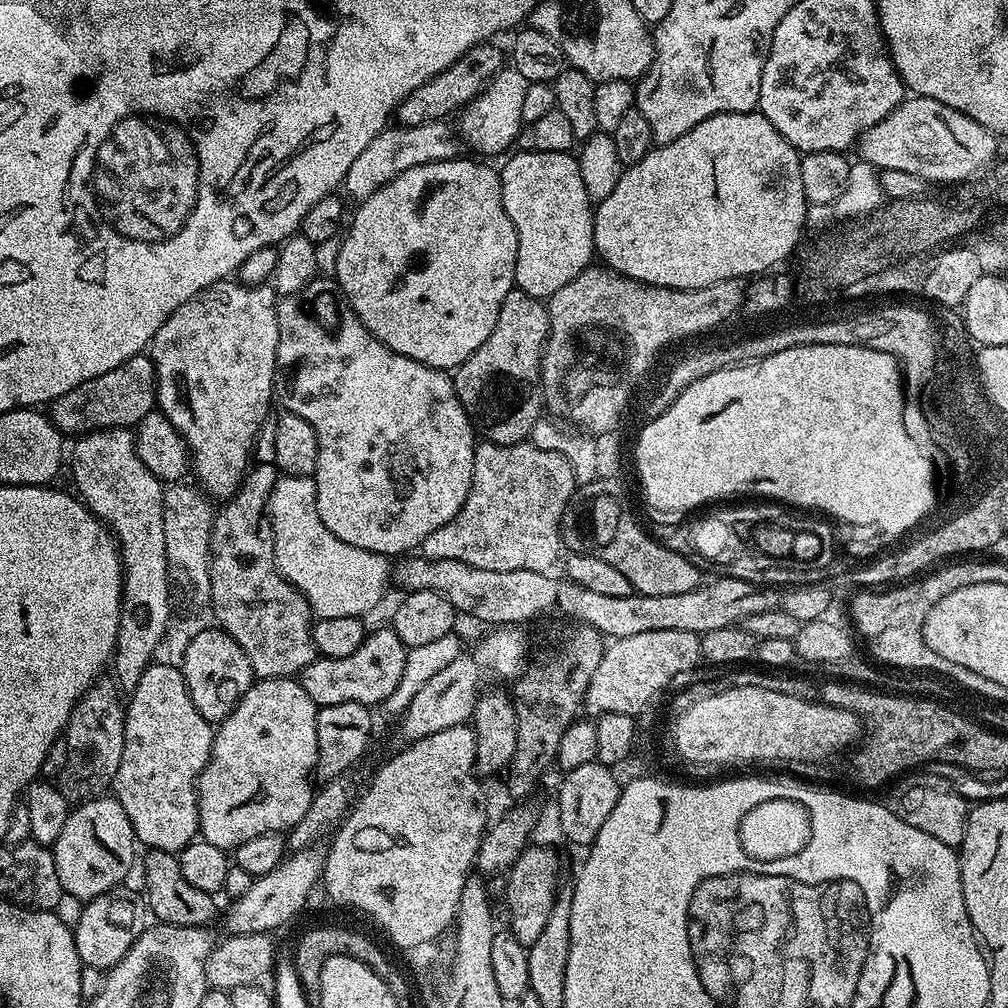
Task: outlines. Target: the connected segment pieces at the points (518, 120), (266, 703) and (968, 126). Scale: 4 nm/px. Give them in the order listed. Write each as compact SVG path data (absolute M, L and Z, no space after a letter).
M508 66L491 80L480 95L462 109L459 113L459 131L468 135L468 140L480 152L488 156L496 156L499 152L507 153L511 144L517 143L520 129L524 124L522 118L522 102L526 98L529 82L518 74L515 68Z
M292 678L257 679L246 690L236 709L219 721L212 738L212 756L200 772L199 835L203 840L225 850L234 850L242 842L258 838L258 834L287 833L302 819L314 795L314 769L318 758L317 711L317 704Z
M915 94L909 95L893 112L886 114L878 126L866 130L858 141L859 159L873 164L878 170L906 170L906 174L918 174L926 182L937 180L940 184L948 184L951 180L967 181L975 172L983 173L997 159L996 133L986 130L974 118L966 118L958 110L950 106L942 106L942 102L934 102L934 98L926 98Z

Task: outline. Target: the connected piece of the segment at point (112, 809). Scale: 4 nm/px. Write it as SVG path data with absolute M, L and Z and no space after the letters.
M105 794L77 803L69 811L58 842L50 847L54 866L58 866L58 882L62 882L62 890L87 902L127 881L124 879L136 860L138 841L130 818L126 818L126 810L122 810L115 795Z

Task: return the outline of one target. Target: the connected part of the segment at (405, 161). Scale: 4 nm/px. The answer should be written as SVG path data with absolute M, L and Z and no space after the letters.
M431 120L422 126L385 128L374 138L374 142L370 142L370 146L366 146L366 150L362 150L362 154L358 154L358 158L354 158L350 170L346 170L346 178L342 185L343 191L348 191L353 196L353 201L359 202L370 198L370 194L386 186L386 182L398 178L402 170L410 170L414 166L422 166L439 160L457 159L459 152L456 151L459 150L460 144L456 141L457 133L454 128L454 133L452 133L450 125L451 123L443 120Z

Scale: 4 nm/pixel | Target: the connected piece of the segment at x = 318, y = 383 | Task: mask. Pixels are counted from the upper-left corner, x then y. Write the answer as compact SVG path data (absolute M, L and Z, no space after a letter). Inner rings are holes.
M315 278L295 295L285 295L276 305L276 317L278 318L277 369L284 373L292 372L296 368L296 377L284 384L283 411L293 412L298 418L306 418L306 422L314 426L314 434L318 438L318 462L314 473L318 518L326 522L326 530L330 530L334 538L342 542L350 542L350 546L358 546L362 550L377 552L380 556L400 558L419 549L424 540L430 538L434 530L438 530L438 526L446 526L446 522L450 522L450 518L454 518L454 514L462 510L462 502L466 502L466 494L470 490L474 470L474 454L478 436L468 412L456 397L456 388L451 382L449 373L439 368L426 366L414 358L406 358L390 350L374 334L370 334L370 330L366 330L364 323L357 318L348 301L344 299L340 285L332 278L328 280ZM324 316L340 316L332 332L323 324Z

